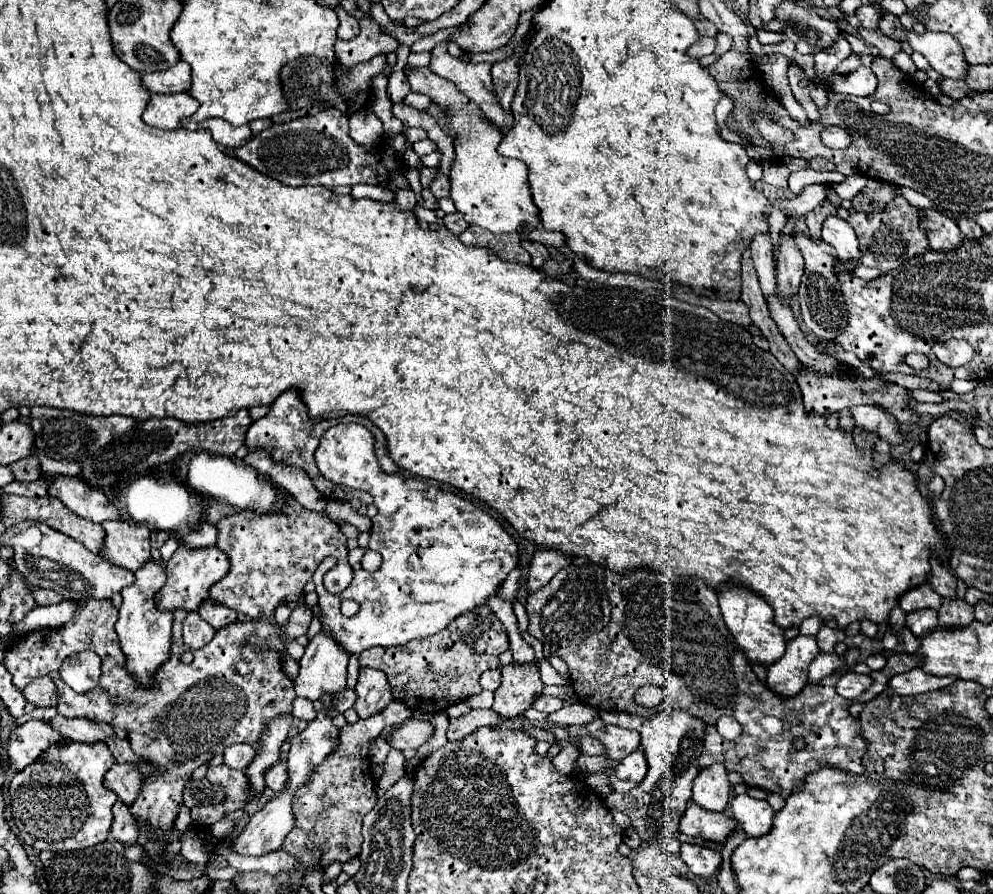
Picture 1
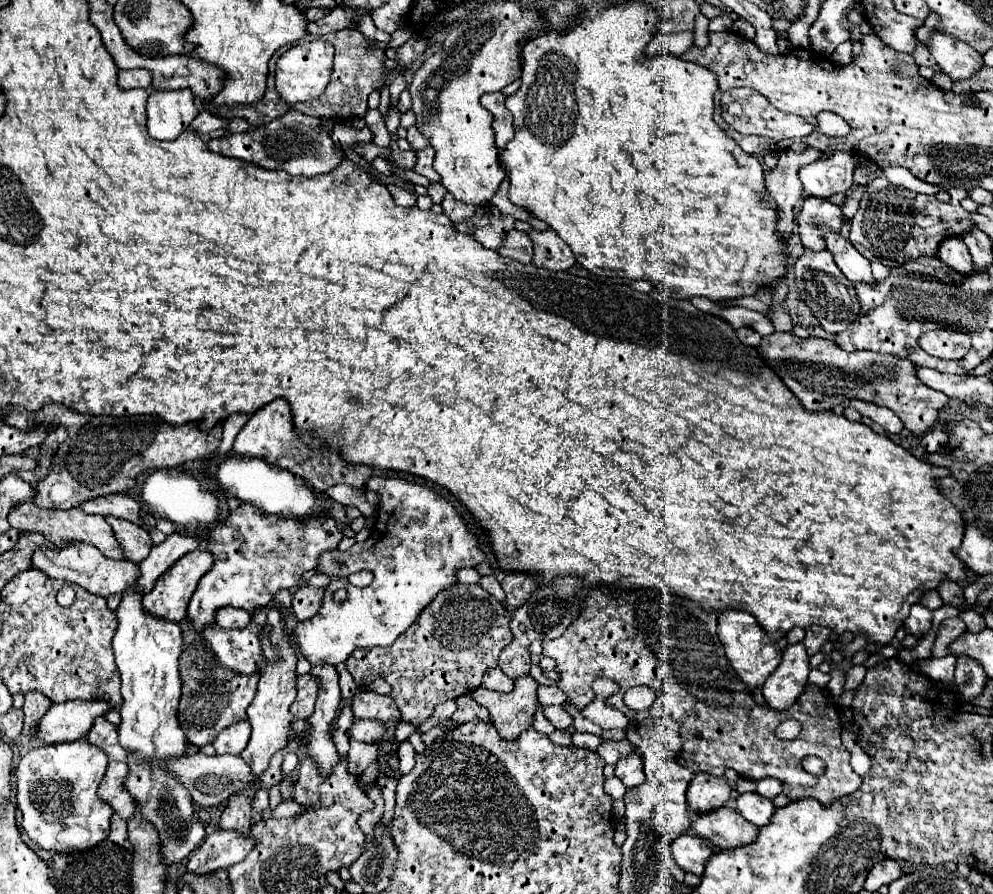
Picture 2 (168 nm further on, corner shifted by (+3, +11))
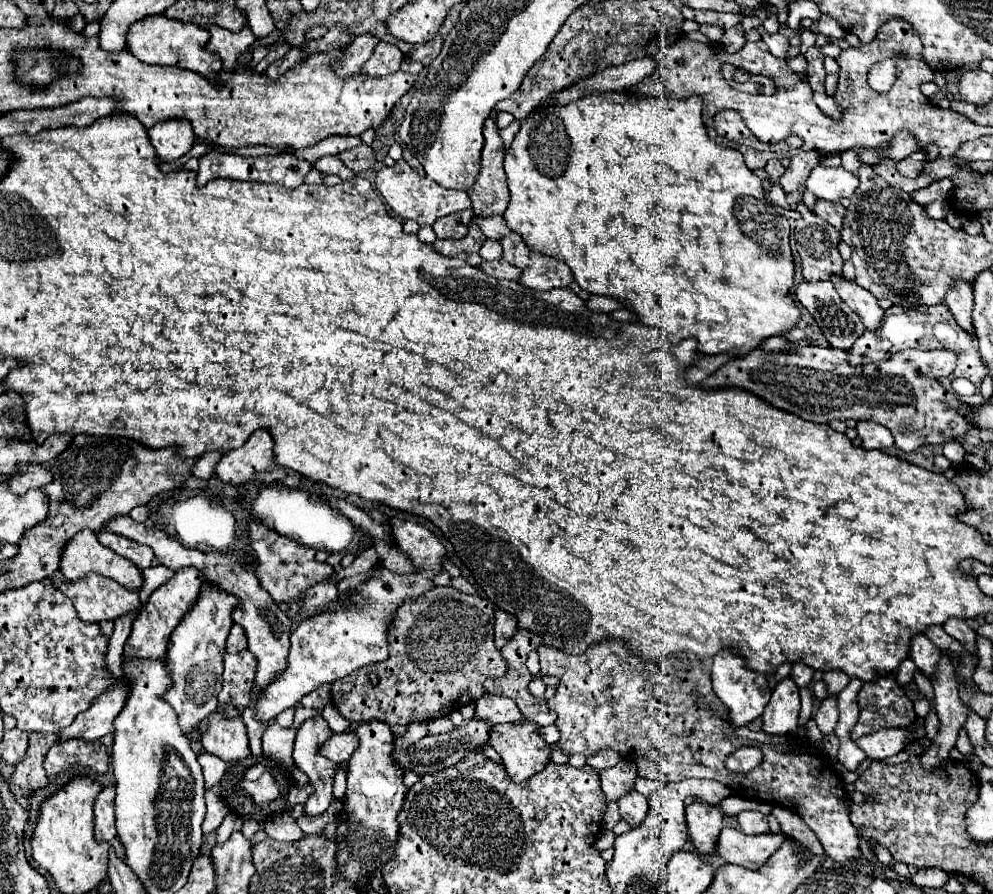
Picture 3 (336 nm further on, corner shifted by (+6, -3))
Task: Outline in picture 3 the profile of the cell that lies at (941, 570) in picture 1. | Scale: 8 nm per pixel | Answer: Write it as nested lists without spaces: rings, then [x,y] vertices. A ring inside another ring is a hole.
[[[949,618],[949,622],[943,624],[943,628],[953,636],[957,638],[961,644],[965,644],[971,652],[975,650],[977,652],[977,644],[975,644],[975,632],[967,626],[965,620],[961,618]]]

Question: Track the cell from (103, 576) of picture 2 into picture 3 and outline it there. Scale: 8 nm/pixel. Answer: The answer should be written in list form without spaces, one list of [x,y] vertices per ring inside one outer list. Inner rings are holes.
[[[87,574],[77,582],[63,582],[55,578],[51,582],[55,586],[67,588],[63,592],[71,598],[79,618],[85,622],[115,620],[121,614],[137,610],[141,606],[137,592],[131,592],[101,574]]]

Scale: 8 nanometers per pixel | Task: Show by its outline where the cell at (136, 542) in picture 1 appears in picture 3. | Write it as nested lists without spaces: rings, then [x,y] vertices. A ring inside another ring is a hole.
[[[101,530],[101,534],[97,534],[99,542],[107,548],[111,548],[113,552],[121,554],[123,558],[131,560],[139,570],[145,570],[151,566],[155,554],[149,546],[143,546],[143,544],[137,544],[129,538],[123,538],[123,536],[117,536],[113,532],[107,532],[107,530]]]

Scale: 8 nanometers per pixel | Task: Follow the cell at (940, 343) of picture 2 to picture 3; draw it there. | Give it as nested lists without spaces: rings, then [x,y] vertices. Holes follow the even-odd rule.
[[[805,346],[793,352],[765,352],[753,350],[747,356],[735,358],[721,366],[713,376],[709,376],[703,384],[707,388],[723,388],[737,386],[745,388],[769,404],[787,410],[791,414],[801,416],[809,422],[829,424],[831,420],[871,420],[889,428],[895,436],[895,446],[903,452],[913,452],[925,444],[941,444],[951,438],[961,438],[973,424],[965,418],[969,408],[963,408],[963,401],[955,394],[945,390],[938,378],[951,374],[957,366],[957,354],[953,350],[901,350],[893,354],[893,358],[877,364],[851,366],[847,362],[847,354],[837,348],[821,348],[821,346]]]

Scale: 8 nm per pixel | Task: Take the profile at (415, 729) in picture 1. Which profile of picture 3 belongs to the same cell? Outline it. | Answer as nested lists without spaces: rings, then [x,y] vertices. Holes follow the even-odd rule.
[[[343,732],[343,734],[333,734],[325,746],[321,746],[321,754],[333,762],[347,762],[351,754],[357,750],[359,740],[355,738],[353,732]]]

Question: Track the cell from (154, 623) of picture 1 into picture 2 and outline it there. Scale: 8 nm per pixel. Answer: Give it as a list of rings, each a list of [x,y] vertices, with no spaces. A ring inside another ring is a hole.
[[[128,588],[128,592],[122,594],[122,604],[116,610],[116,616],[118,616],[118,630],[112,640],[112,646],[116,654],[116,666],[122,676],[122,706],[120,706],[122,722],[118,726],[118,744],[128,752],[128,762],[126,762],[128,774],[124,780],[124,790],[134,798],[140,816],[156,828],[160,838],[162,864],[170,868],[180,864],[184,858],[188,858],[204,842],[206,836],[204,824],[194,816],[196,808],[190,792],[180,784],[178,776],[168,772],[164,766],[166,760],[184,758],[186,748],[190,746],[178,722],[178,702],[182,696],[178,658],[184,650],[180,640],[180,626],[172,624],[170,620],[156,620],[154,616],[148,616],[142,608],[142,596],[134,588]]]

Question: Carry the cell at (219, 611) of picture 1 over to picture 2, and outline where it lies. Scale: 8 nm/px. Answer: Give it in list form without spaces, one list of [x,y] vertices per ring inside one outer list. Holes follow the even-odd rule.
[[[220,608],[220,614],[216,614],[216,624],[220,624],[222,628],[236,628],[242,630],[250,624],[250,612],[240,610],[240,608]]]

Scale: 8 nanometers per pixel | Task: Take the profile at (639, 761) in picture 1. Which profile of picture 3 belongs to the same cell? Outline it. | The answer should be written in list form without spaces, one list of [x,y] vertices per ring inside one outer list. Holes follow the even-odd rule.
[[[629,790],[629,794],[621,796],[617,800],[621,816],[629,822],[629,826],[637,826],[647,816],[647,796],[643,796],[637,790]]]

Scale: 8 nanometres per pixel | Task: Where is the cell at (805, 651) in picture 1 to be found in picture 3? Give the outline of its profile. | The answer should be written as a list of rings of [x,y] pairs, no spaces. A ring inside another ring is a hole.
[[[783,678],[763,712],[763,732],[767,734],[791,734],[797,730],[799,722],[799,686],[793,686],[793,680]]]

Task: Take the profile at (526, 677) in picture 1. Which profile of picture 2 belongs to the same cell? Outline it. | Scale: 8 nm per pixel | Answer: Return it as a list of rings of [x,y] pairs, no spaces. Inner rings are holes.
[[[522,676],[514,682],[510,694],[480,688],[470,696],[476,704],[490,710],[490,720],[504,740],[516,740],[524,730],[532,728],[534,712],[538,710],[536,688],[538,682],[534,678]]]

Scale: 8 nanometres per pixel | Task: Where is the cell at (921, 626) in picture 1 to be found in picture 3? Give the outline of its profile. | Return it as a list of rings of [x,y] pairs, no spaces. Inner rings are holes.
[[[915,634],[911,638],[911,660],[915,662],[915,666],[929,678],[935,672],[935,666],[941,658],[941,652],[937,646],[933,646],[933,642],[929,642],[925,638],[925,634]]]

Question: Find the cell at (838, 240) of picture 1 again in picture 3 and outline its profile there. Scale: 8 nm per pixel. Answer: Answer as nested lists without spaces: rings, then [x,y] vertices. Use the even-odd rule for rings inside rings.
[[[845,276],[831,278],[831,282],[835,284],[843,302],[847,302],[847,306],[855,314],[859,314],[859,318],[867,330],[877,330],[881,326],[883,308],[877,304],[877,298],[873,294],[869,294],[869,290],[857,286],[855,280],[847,280]]]

